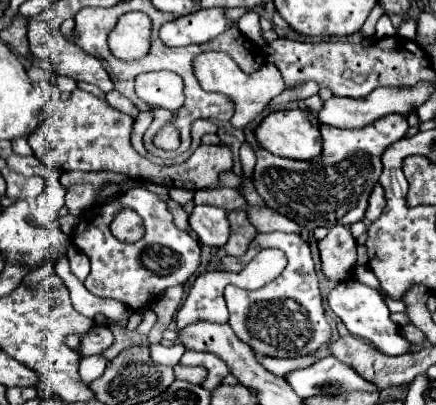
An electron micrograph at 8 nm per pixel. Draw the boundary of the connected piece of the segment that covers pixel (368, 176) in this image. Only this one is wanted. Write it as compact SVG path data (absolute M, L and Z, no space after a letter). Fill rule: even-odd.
M387 114L363 128L343 130L321 124L323 152L317 160L289 160L279 158L263 148L255 150L257 166L253 174L253 186L267 206L275 212L299 222L303 228L313 230L317 226L333 228L337 224L349 226L363 220L369 206L373 186L381 174L381 154L387 146L397 142L407 132L407 118L399 114ZM339 164L339 172L337 172Z

